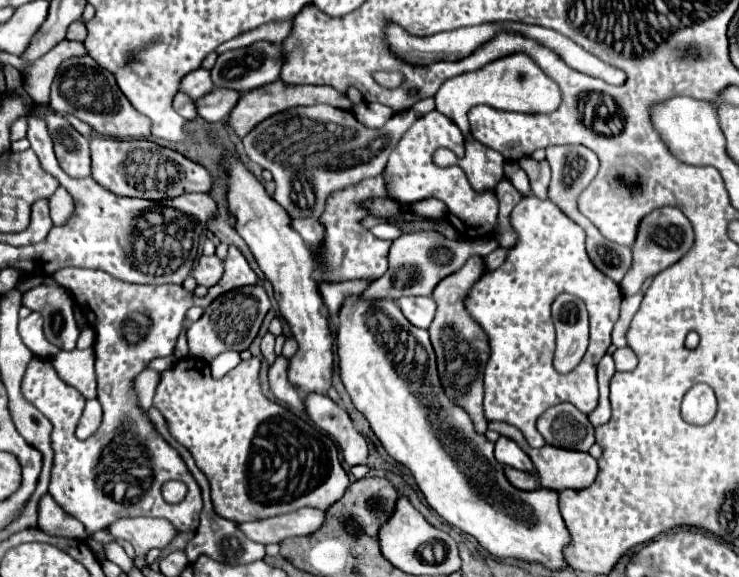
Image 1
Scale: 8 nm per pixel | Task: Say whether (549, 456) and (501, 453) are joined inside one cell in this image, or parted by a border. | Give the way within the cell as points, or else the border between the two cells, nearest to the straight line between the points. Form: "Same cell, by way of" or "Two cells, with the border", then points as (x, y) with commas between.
Two cells, with the border (501, 436), (507, 437), (508, 439), (512, 439), (512, 441), (515, 441), (528, 454), (528, 457), (532, 460), (532, 463), (534, 464), (535, 474)

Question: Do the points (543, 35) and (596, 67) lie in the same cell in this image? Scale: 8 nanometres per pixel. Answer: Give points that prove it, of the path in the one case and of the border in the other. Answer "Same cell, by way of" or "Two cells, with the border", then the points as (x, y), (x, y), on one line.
Same cell, by way of (568, 49)

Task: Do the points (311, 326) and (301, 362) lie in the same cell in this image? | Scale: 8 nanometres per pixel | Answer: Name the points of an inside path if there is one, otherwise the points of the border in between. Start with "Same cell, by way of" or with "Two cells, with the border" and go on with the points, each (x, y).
Same cell, by way of (306, 344)

